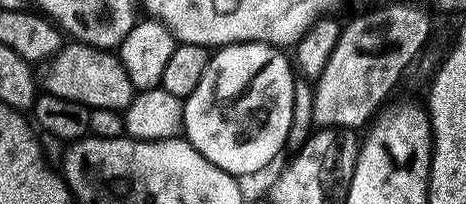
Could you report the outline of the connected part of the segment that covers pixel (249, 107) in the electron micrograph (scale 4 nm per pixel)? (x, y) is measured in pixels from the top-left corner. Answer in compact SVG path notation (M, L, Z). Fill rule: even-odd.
M232 43L218 48L201 77L201 85L193 89L183 104L183 130L187 142L213 165L236 177L261 170L287 146L287 135L295 119L297 75L292 60L288 56L286 59L279 51L282 50L270 43Z

